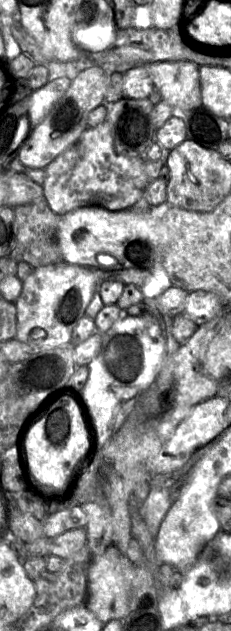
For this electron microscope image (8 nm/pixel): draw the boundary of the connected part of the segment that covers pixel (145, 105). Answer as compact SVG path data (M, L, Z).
M124 97L107 105L106 121L111 127L116 152L145 158L146 151L156 141L156 128L152 123L154 104L148 98Z

